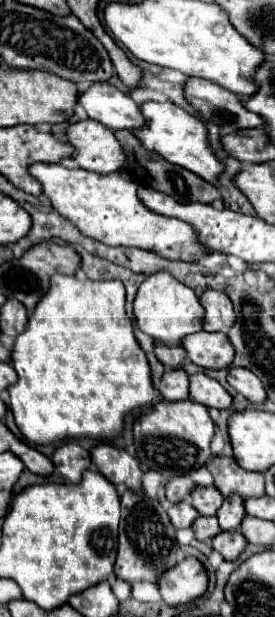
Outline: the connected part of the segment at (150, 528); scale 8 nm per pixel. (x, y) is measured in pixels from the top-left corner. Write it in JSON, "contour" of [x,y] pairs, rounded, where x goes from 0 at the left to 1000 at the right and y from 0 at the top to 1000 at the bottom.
{"contour":[[[455,794],[440,804],[440,853],[433,853],[433,891],[418,911],[418,934],[469,947],[491,943],[571,943],[571,937],[644,914],[644,872],[636,856],[615,846],[607,830],[527,797]]]}

